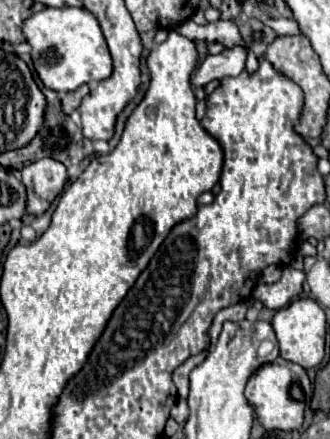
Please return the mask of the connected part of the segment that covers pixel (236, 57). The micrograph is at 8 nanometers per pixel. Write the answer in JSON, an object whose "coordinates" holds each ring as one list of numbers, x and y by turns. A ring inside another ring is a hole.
{"coordinates":[[232,46,216,56,206,56,204,70,202,64,198,66,192,84,206,86,210,80,222,80,226,76,238,76,245,69,246,46]]}

